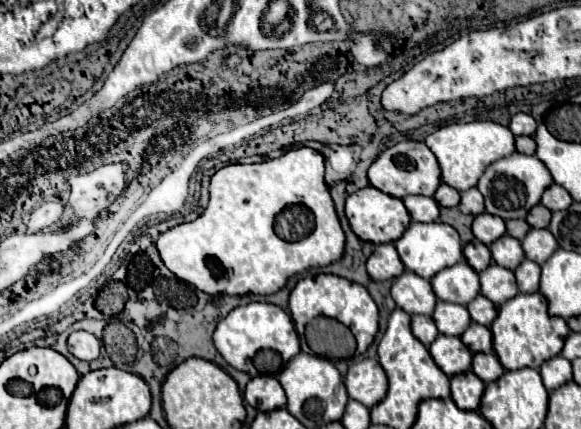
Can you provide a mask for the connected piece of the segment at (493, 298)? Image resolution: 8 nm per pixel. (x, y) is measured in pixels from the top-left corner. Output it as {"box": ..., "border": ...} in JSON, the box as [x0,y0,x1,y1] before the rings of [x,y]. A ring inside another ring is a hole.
{"box":[480,262,518,306],"border":[[[492,262],[486,270],[480,272],[480,292],[496,306],[504,304],[518,294],[514,272]]]}

